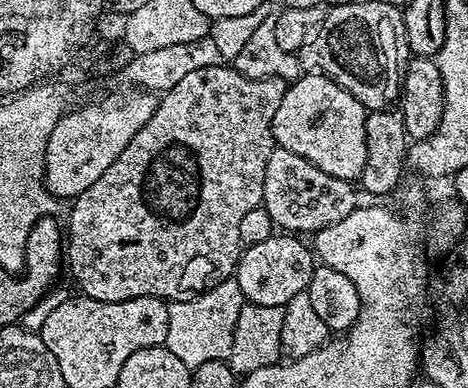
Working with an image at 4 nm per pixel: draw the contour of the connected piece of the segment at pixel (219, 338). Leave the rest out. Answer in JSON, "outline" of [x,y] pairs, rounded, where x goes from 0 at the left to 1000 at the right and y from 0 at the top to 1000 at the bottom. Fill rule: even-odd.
{"outline":[[[498,714],[400,781],[365,781],[355,894],[365,902],[370,920],[387,920],[387,930],[404,951],[485,930],[500,840],[521,784],[511,729]]]}

